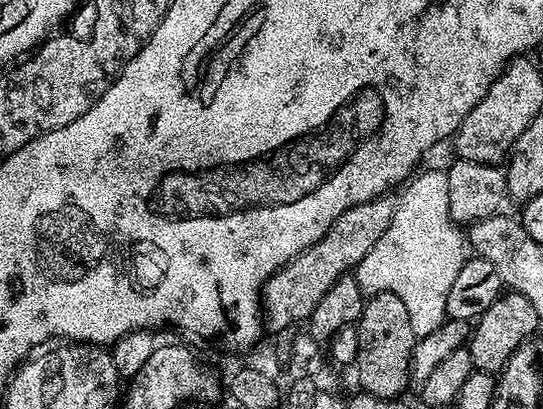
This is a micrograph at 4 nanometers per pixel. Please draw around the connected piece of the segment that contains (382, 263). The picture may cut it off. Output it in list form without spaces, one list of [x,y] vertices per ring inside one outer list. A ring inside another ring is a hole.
[[[440,168],[422,172],[403,187],[405,196],[397,201],[394,218],[386,233],[354,270],[356,281],[365,295],[392,293],[402,299],[417,339],[432,334],[447,319],[446,299],[466,259],[463,233],[449,216],[450,182],[447,171]]]

